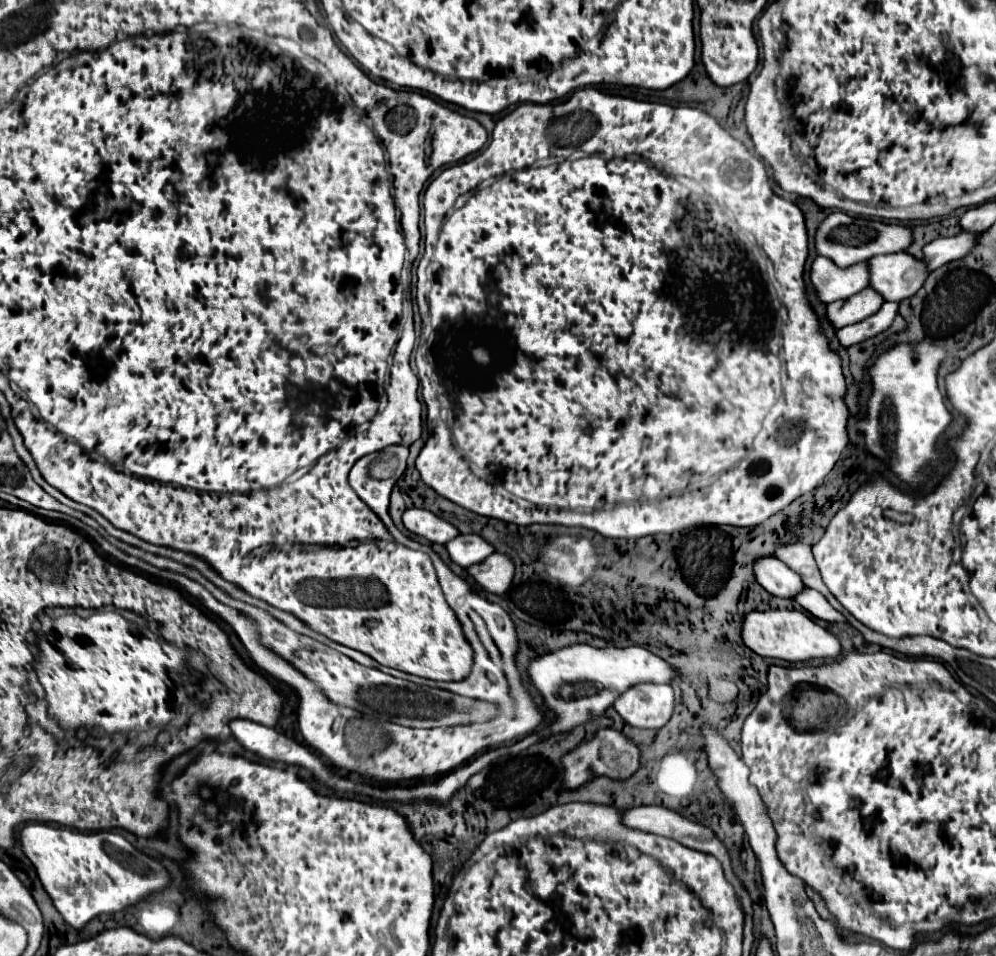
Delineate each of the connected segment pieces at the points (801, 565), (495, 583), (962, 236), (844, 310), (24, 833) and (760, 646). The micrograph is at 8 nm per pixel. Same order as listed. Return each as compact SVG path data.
M793 543L793 545L783 545L779 549L775 549L775 557L779 557L789 569L793 569L807 587L811 589L817 589L819 593L825 595L825 599L831 603L831 607L835 607L837 611L841 613L849 613L847 609L843 609L843 605L829 593L829 589L825 587L823 579L821 579L821 573L817 569L817 563L813 559L813 553L811 553L811 545L805 545L805 543Z
M493 553L485 561L467 567L467 573L473 577L475 585L481 587L481 591L503 595L513 581L515 567L507 555Z
M961 231L955 237L939 237L923 247L923 263L927 265L927 271L935 271L941 265L955 261L959 257L965 257L973 245L975 245L977 235Z
M867 287L867 289L859 291L855 297L829 303L825 309L825 317L831 323L831 327L841 329L841 327L859 323L859 321L867 319L869 315L877 313L881 303L883 303L883 297L877 291Z
M29 823L17 833L17 839L55 909L75 929L81 929L95 915L115 913L127 905L135 905L169 883L169 873L161 863L137 851L117 833L79 833L67 827Z
M751 611L743 619L741 627L741 639L747 649L761 657L777 657L785 661L807 661L807 659L825 659L825 657L837 657L841 653L839 641L819 627L809 615L803 611Z

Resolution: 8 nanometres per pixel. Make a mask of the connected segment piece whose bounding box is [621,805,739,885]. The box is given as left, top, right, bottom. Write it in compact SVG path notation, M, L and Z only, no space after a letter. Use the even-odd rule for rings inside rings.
M633 807L633 809L627 809L623 811L621 815L621 821L625 827L629 829L639 829L639 831L645 831L645 833L655 833L655 835L661 835L661 837L669 837L669 839L675 839L677 843L689 847L689 849L695 849L695 851L701 851L701 853L709 853L713 857L717 857L723 865L723 873L727 877L727 881L731 881L733 885L739 881L735 875L733 875L733 869L731 869L731 859L729 859L729 853L725 849L725 845L713 835L711 829L703 827L703 825L697 825L685 817L681 817L679 813L671 811L671 809L665 809L665 807Z

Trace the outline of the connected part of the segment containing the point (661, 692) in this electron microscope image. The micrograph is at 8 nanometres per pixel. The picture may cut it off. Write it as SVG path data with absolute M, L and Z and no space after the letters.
M633 685L615 699L613 709L633 727L641 729L659 729L663 727L673 713L673 689L671 685Z

